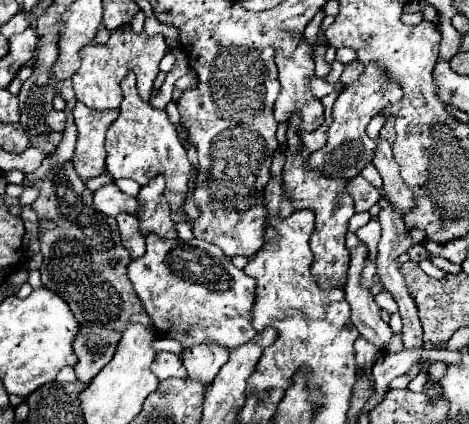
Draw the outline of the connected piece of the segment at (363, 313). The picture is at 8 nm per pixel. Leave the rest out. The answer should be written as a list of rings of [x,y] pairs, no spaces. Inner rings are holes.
[[[364,243],[350,249],[350,269],[348,269],[348,283],[344,287],[346,301],[352,309],[352,323],[360,331],[362,337],[366,337],[370,343],[374,343],[378,349],[392,337],[390,325],[386,325],[380,319],[380,307],[376,305],[370,291],[362,285],[362,269],[368,259],[368,247]]]

